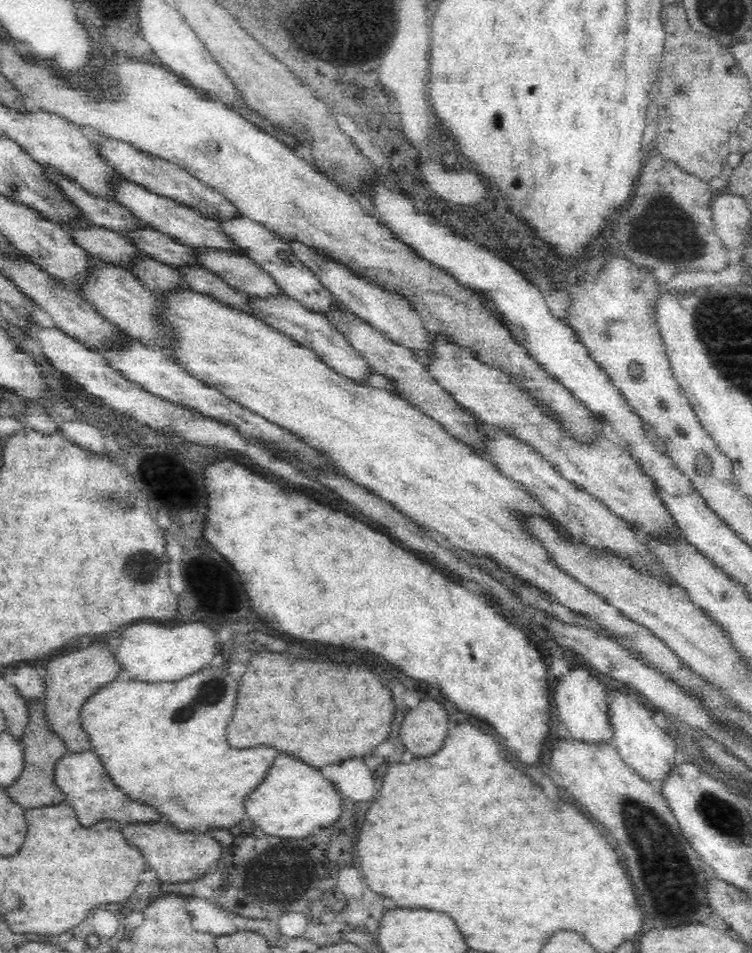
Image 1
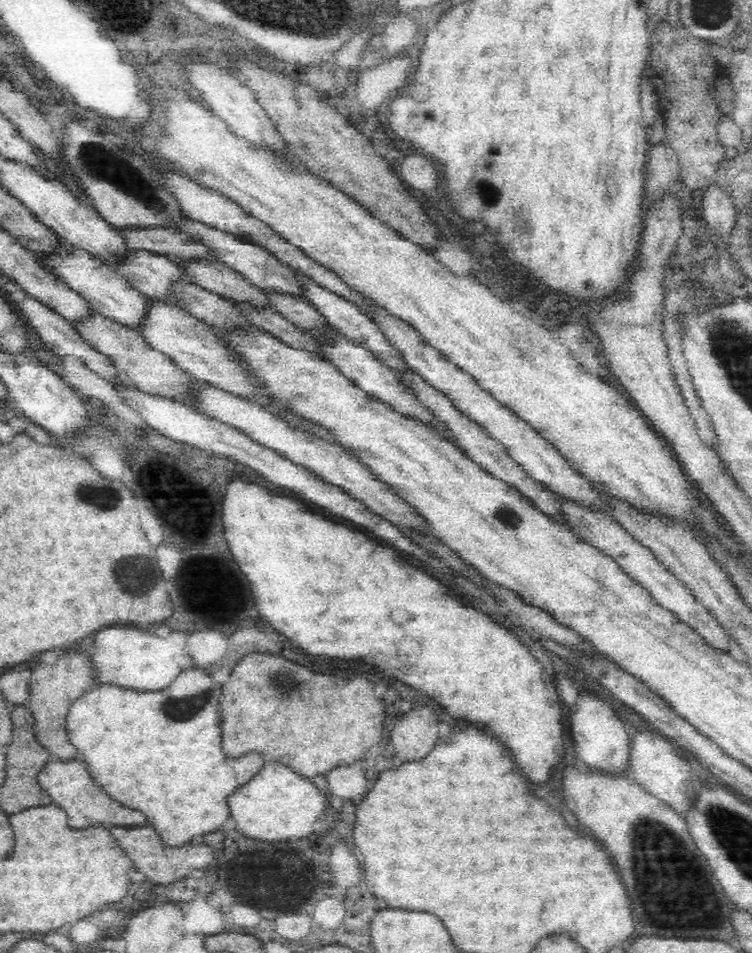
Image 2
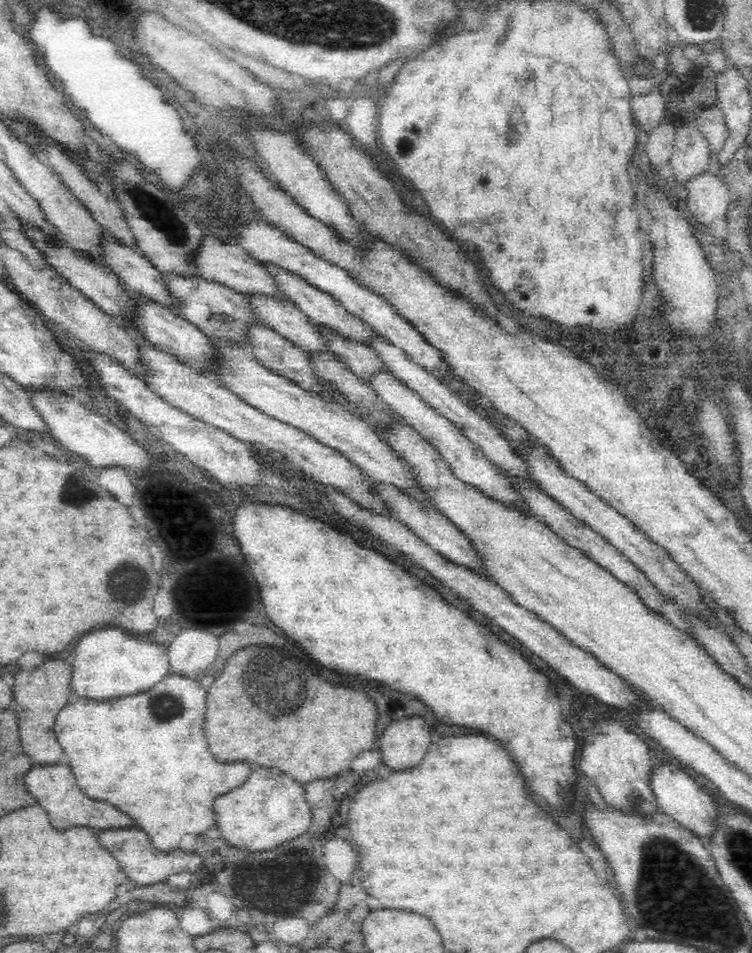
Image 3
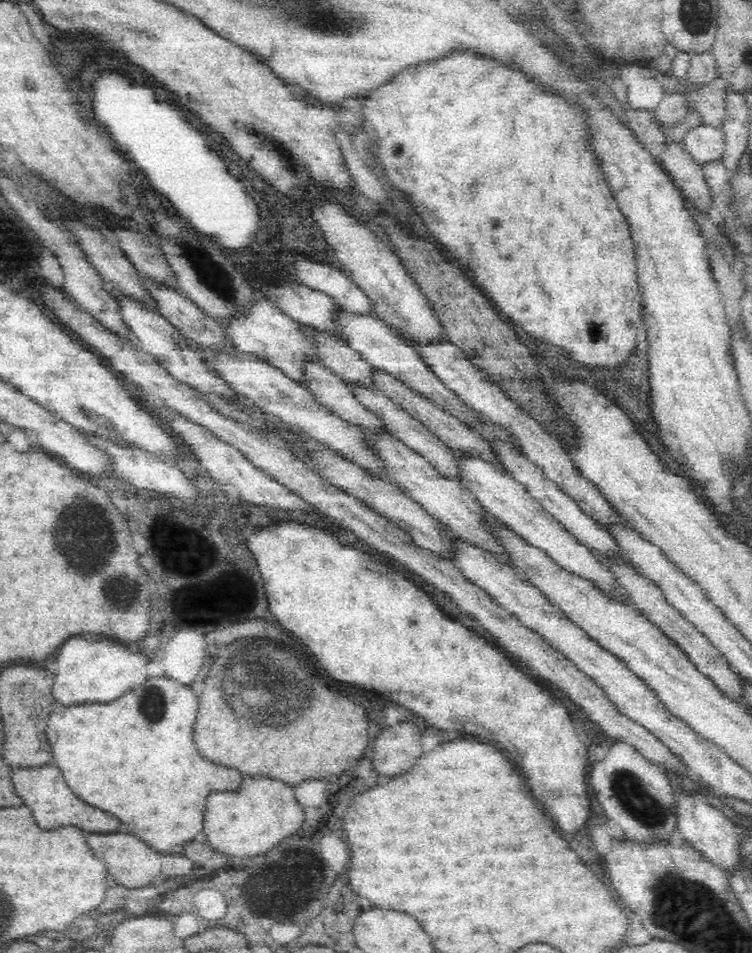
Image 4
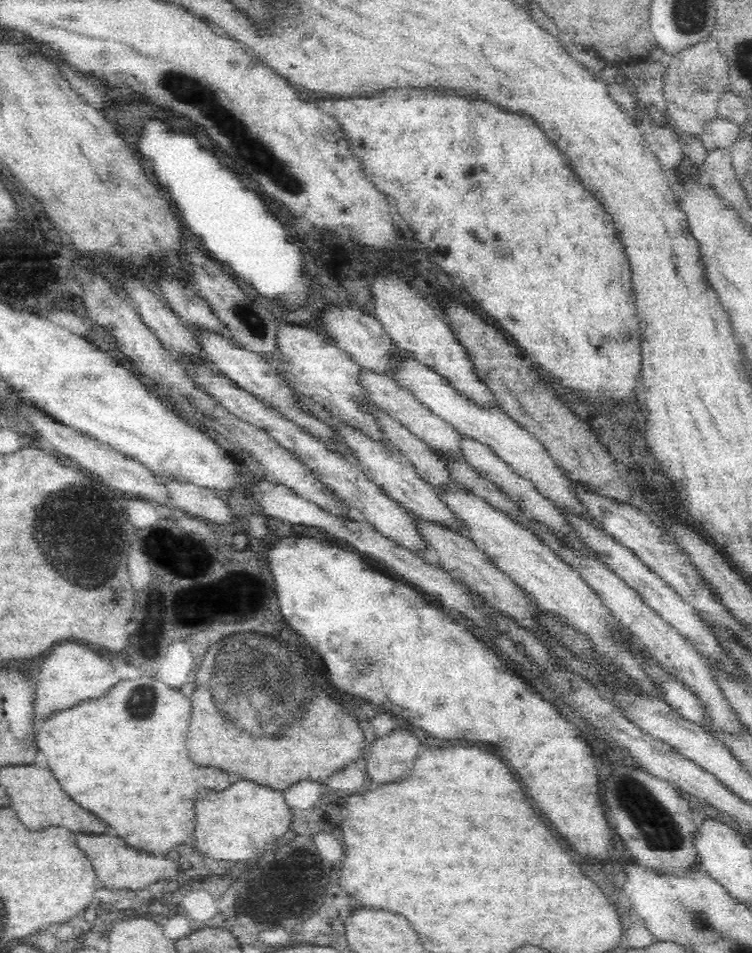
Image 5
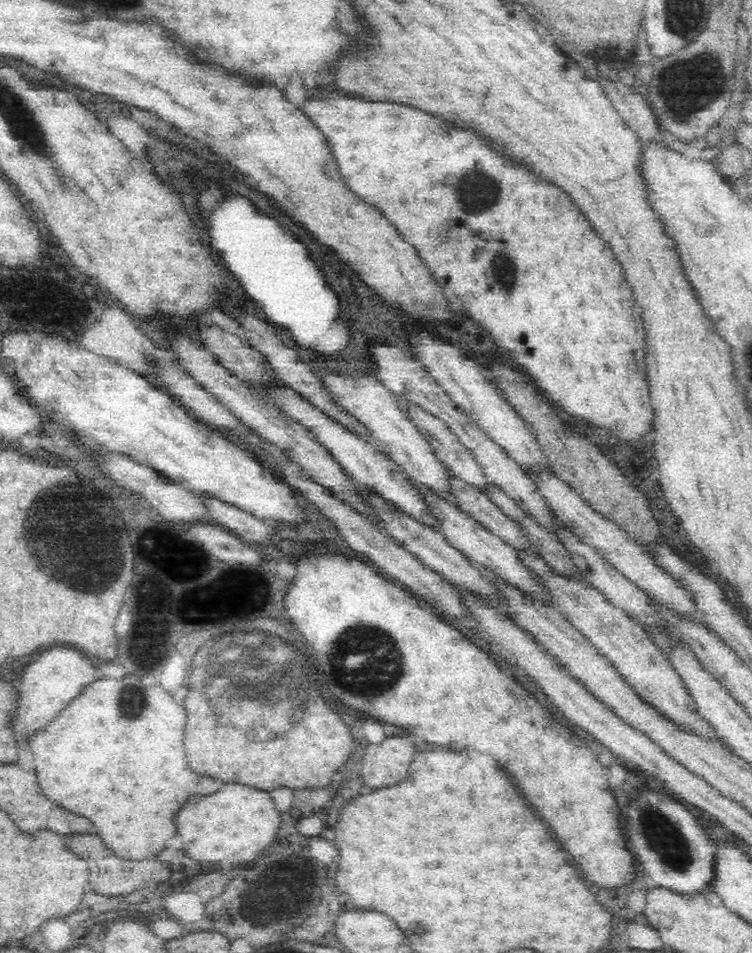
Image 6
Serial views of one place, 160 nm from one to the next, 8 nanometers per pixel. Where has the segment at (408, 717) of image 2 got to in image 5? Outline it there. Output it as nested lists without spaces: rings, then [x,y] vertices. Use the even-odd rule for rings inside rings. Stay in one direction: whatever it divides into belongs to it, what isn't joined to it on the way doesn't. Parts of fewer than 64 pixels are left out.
[[[392,730],[382,740],[376,740],[372,744],[372,750],[366,758],[366,772],[368,776],[378,782],[398,782],[402,778],[386,778],[390,774],[398,774],[398,768],[412,768],[412,760],[416,758],[418,740],[404,732],[404,730]]]

